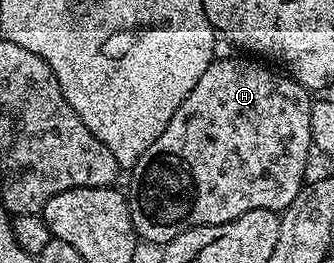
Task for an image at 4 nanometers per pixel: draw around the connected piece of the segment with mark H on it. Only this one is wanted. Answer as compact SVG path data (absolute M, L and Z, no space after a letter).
M239 55L240 57L222 56L212 60L205 70L205 74L201 74L201 78L197 78L197 86L193 86L193 90L189 90L189 98L185 98L185 102L181 102L181 106L177 106L177 114L173 114L173 118L169 118L169 126L165 126L161 138L157 138L157 142L153 142L153 146L149 146L149 150L145 150L145 154L141 154L141 158L137 158L135 165L129 169L131 217L136 237L140 241L148 240L151 244L165 246L170 240L177 238L177 234L181 234L185 230L197 226L224 224L233 218L241 218L241 214L245 214L249 210L269 210L283 213L289 204L297 198L298 192L304 188L305 181L308 179L307 159L310 158L311 152L313 153L311 139L312 93L308 89L302 88L290 74L284 74L282 71L274 72L273 69L266 68L266 66L271 67L266 63L244 58L242 55Z

